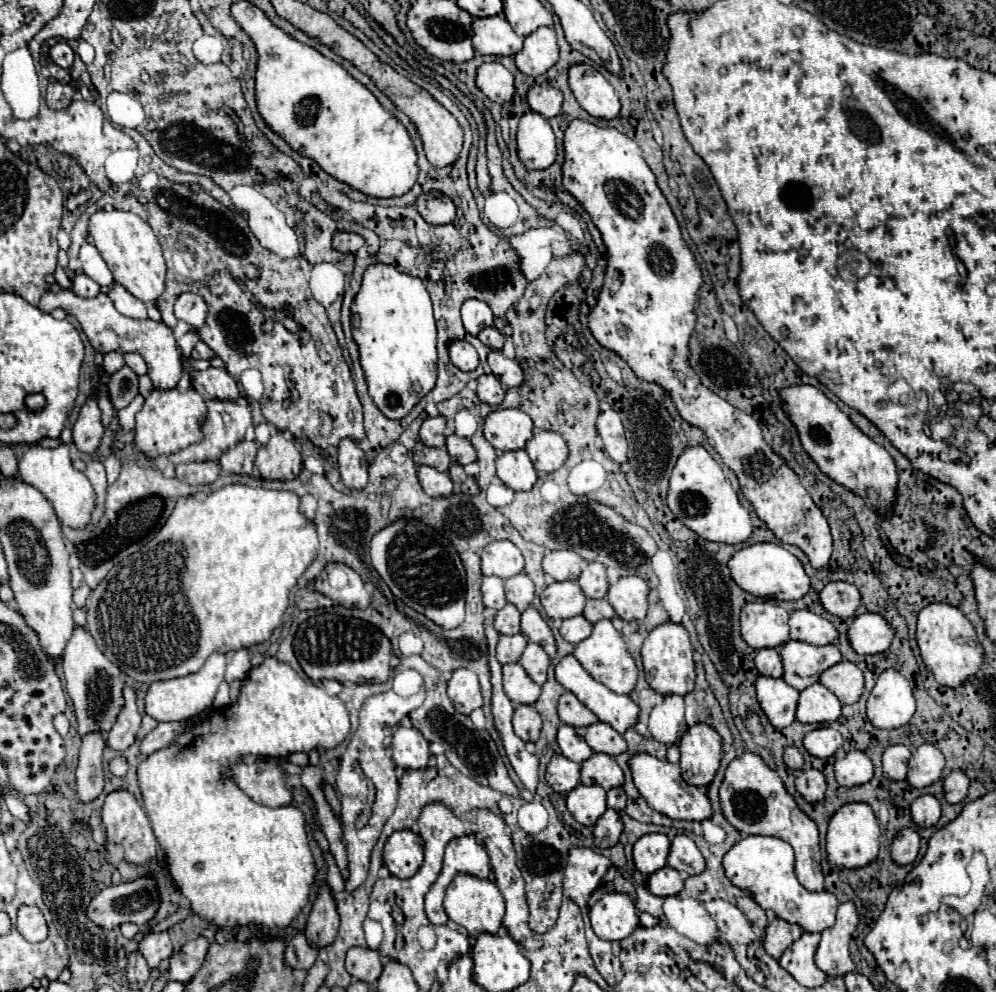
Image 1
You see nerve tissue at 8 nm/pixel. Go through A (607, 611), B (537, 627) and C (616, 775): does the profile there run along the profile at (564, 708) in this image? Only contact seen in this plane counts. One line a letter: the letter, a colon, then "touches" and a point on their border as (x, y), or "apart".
A: apart
B: apart
C: apart

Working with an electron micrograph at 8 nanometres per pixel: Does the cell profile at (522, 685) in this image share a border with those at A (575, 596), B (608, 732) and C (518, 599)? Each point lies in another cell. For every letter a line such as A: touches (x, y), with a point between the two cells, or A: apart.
A: apart
B: apart
C: apart

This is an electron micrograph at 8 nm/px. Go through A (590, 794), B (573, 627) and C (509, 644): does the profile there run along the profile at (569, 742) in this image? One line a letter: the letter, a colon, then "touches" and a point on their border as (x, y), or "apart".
A: apart
B: apart
C: apart

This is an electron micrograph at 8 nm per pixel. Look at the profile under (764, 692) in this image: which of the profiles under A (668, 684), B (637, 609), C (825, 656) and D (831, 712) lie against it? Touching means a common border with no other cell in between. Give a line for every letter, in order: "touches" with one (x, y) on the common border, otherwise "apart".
A: apart
B: apart
C: touches (789, 684)
D: touches (796, 706)

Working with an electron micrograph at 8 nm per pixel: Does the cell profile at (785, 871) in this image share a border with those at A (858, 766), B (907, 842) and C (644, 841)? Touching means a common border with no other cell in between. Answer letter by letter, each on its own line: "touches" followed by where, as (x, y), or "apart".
A: apart
B: apart
C: apart

